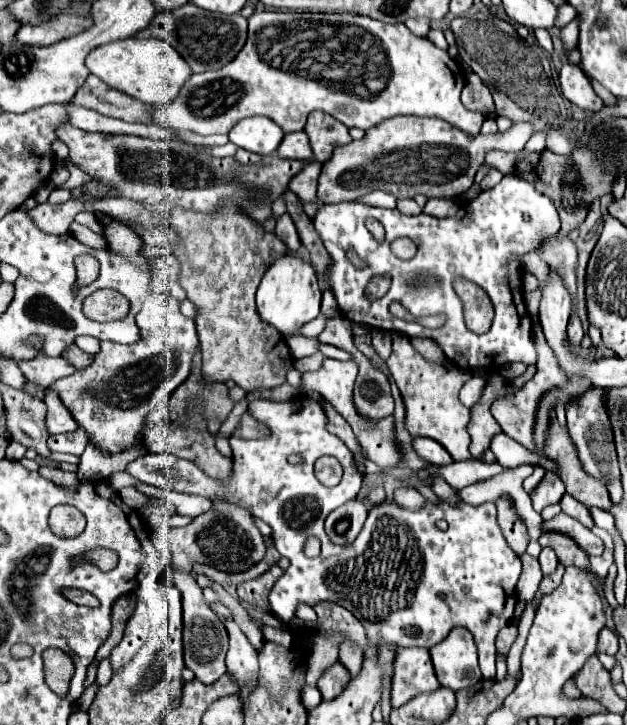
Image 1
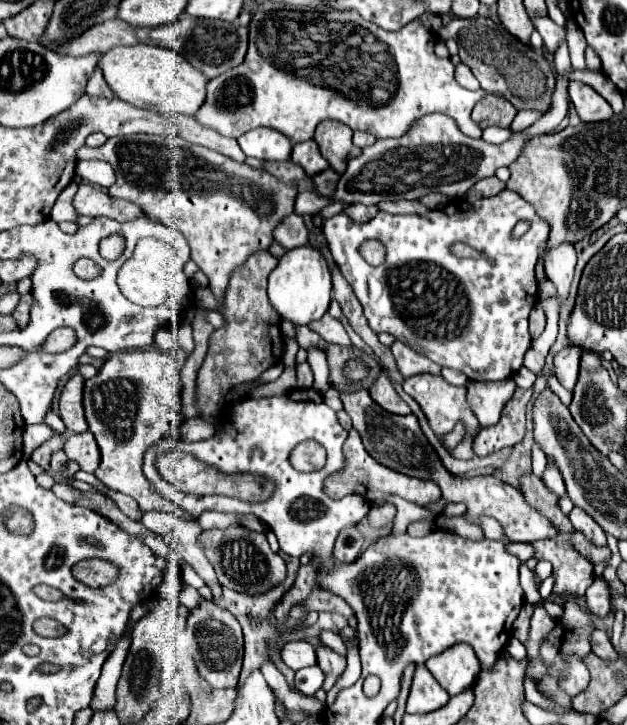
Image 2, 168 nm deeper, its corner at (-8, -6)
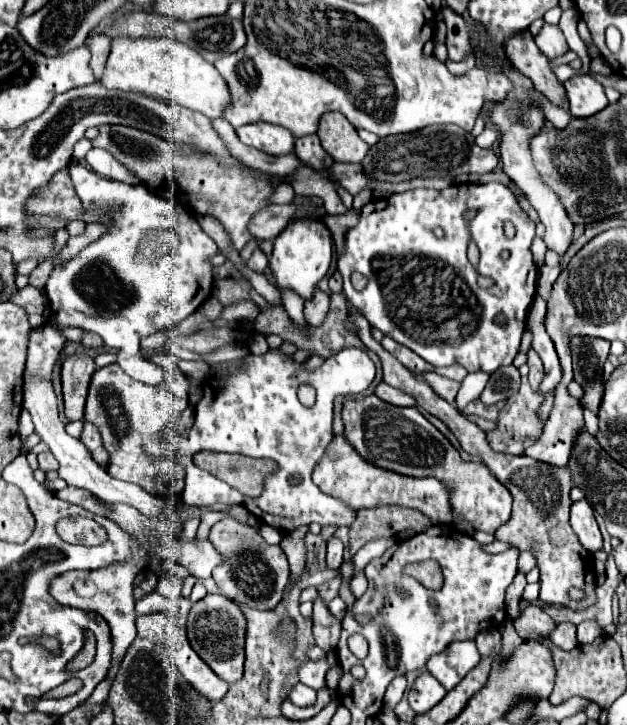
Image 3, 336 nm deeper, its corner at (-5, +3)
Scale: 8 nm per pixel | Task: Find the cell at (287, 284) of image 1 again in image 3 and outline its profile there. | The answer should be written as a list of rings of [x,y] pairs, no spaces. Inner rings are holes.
[[[296,220],[288,226],[276,240],[274,252],[268,268],[272,270],[272,278],[278,288],[290,290],[298,294],[302,300],[310,300],[318,282],[326,276],[332,262],[332,236],[330,230],[318,220]]]

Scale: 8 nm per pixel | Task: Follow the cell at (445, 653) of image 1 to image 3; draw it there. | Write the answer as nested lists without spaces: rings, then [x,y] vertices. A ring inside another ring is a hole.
[[[452,642],[444,652],[428,658],[428,672],[446,688],[452,690],[476,664],[480,662],[480,654],[474,642]]]

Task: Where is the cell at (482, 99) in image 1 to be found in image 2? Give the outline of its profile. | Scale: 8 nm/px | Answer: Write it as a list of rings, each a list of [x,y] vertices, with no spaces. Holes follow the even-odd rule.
[[[489,95],[489,97],[485,97],[481,103],[475,105],[471,117],[481,129],[487,129],[487,127],[491,127],[491,125],[509,129],[511,121],[513,121],[513,117],[515,117],[515,107],[513,107],[507,99]]]

